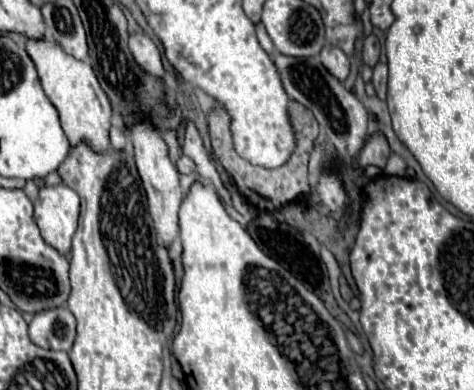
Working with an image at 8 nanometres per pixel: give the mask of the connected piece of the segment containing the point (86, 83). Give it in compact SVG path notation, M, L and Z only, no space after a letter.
M28 40L26 50L30 58L36 64L42 88L50 102L56 106L62 122L62 130L72 146L86 144L96 154L108 152L110 148L110 126L112 126L112 106L110 98L106 98L106 92L98 84L98 78L94 70L72 56L68 56L58 44L52 40Z

